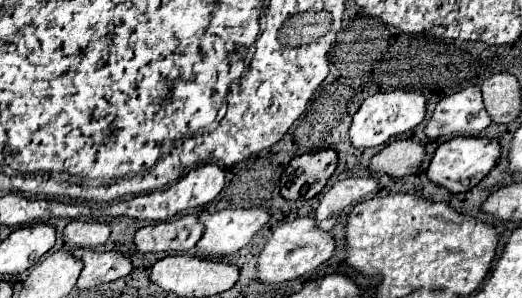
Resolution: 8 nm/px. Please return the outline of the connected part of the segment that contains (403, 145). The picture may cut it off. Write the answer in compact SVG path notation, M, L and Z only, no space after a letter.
M398 139L372 157L370 171L404 177L418 171L424 161L424 145L414 139Z

